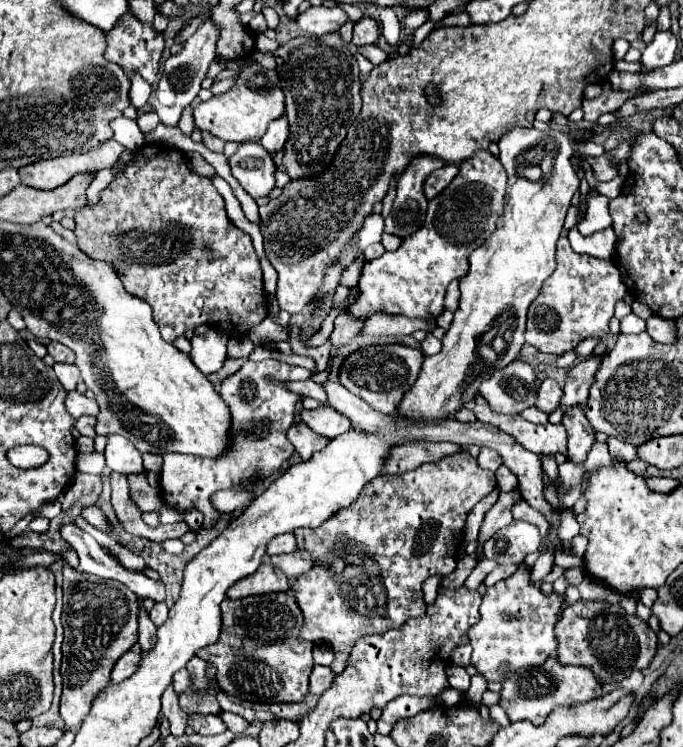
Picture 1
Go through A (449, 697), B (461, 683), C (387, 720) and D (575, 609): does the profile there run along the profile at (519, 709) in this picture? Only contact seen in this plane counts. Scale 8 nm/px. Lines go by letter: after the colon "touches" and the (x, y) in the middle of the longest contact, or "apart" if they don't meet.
A: apart
B: apart
C: apart
D: touches (580, 665)

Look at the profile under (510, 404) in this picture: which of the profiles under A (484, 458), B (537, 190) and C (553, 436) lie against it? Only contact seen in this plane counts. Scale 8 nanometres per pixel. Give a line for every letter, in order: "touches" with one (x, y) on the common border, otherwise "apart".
A: apart
B: touches (493, 373)
C: touches (495, 410)

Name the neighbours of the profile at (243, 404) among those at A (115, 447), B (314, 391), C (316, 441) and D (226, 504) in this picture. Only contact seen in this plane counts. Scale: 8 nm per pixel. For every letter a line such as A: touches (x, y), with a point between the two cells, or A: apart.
A: touches (158, 482)
B: touches (294, 381)
C: touches (289, 439)
D: touches (213, 503)

